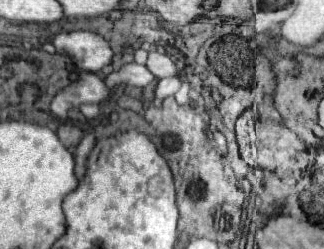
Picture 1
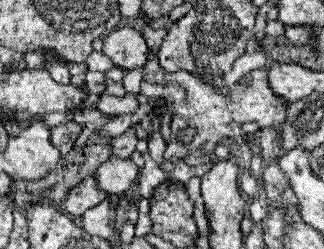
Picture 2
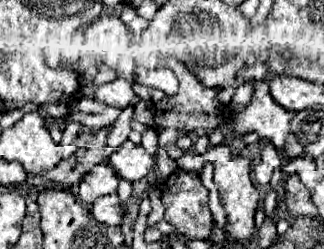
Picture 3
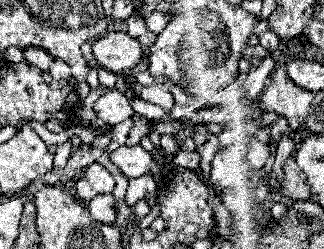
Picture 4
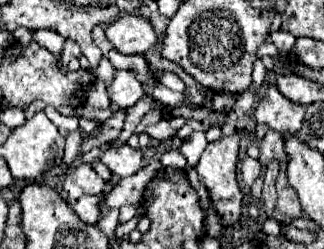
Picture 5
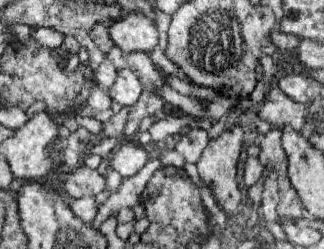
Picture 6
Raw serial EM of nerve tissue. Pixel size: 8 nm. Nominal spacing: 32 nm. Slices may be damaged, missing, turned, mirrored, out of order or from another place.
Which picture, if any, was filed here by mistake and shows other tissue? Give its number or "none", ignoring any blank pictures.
1

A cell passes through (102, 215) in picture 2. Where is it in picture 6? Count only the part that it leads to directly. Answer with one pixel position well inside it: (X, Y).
(86, 209)

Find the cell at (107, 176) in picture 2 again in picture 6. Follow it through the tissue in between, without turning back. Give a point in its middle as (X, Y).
(129, 159)

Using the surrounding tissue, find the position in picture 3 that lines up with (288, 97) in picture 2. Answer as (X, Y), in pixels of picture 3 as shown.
(287, 109)

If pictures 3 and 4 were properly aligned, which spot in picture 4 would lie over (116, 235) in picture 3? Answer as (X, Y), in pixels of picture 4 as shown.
(113, 234)

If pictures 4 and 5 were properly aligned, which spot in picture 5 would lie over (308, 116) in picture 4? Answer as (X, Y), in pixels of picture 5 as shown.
(297, 132)

